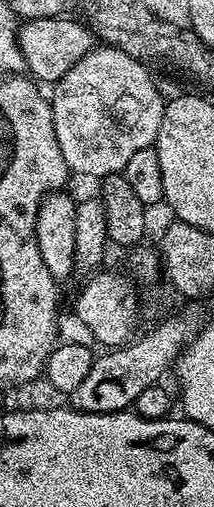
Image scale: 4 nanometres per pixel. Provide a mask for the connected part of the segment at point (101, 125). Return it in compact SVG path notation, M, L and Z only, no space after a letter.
M96 46L91 49L89 54L85 54L85 58L81 58L81 62L77 62L72 68L62 76L53 86L55 93L50 93L51 113L53 114L53 130L57 130L57 146L61 146L61 155L64 156L68 169L72 173L75 172L79 176L96 176L102 178L109 174L117 174L123 171L123 167L129 163L132 154L137 154L137 150L145 150L154 145L157 138L157 130L161 130L161 118L163 117L163 106L165 96L159 93L159 88L155 85L155 80L151 77L152 69L146 64L142 64L137 58L133 58L129 54L125 54L119 48L110 46Z

